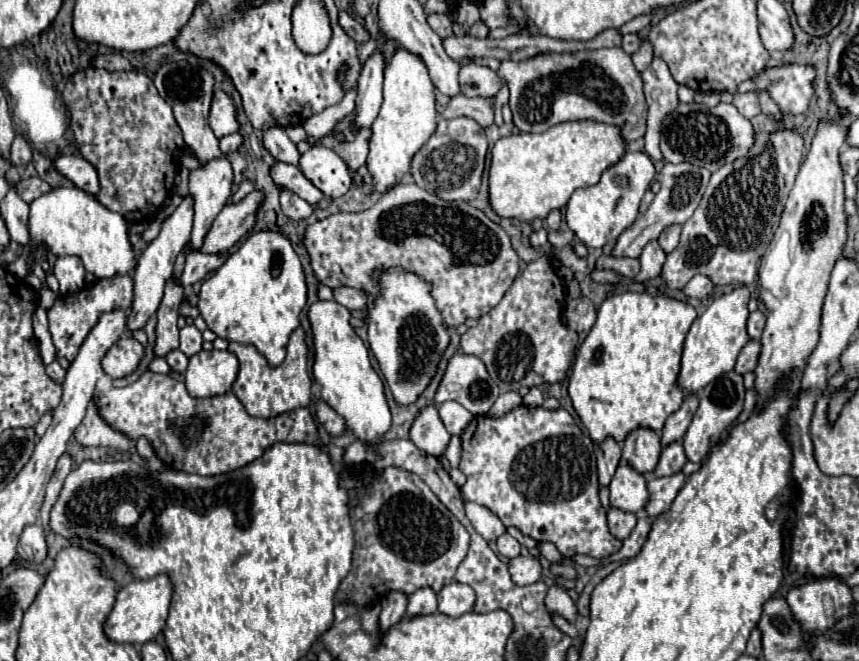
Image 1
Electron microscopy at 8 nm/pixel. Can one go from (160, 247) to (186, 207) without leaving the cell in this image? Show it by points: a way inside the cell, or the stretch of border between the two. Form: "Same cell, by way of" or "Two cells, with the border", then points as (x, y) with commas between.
Same cell, by way of (176, 230)

